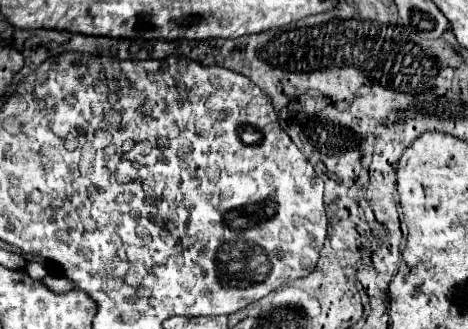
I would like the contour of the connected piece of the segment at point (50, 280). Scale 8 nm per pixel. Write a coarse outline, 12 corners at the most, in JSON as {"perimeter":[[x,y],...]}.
{"perimeter":[[46,276],[42,280],[54,294],[72,288],[68,278]]}

